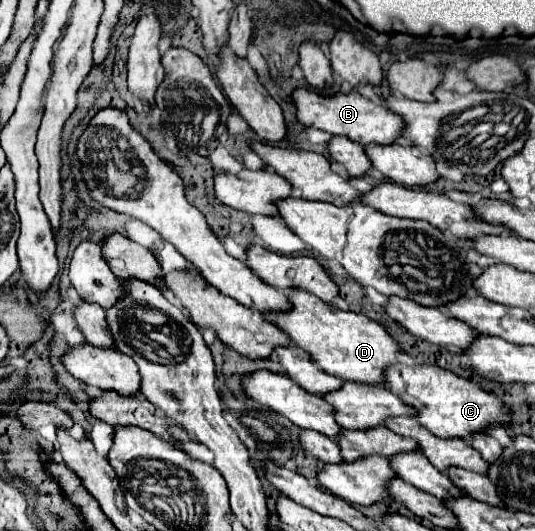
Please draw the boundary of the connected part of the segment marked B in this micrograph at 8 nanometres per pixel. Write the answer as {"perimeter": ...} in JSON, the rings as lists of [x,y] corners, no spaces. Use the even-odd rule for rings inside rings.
{"perimeter":[[[300,88],[294,92],[294,104],[298,108],[300,124],[330,132],[332,136],[348,136],[352,142],[358,142],[362,146],[370,146],[370,144],[390,146],[396,142],[398,136],[402,136],[402,132],[406,128],[406,122],[398,114],[394,114],[392,110],[388,110],[384,106],[370,102],[368,98],[360,96],[356,90],[352,90],[348,94],[340,92],[336,96],[326,98],[316,92]]]}

